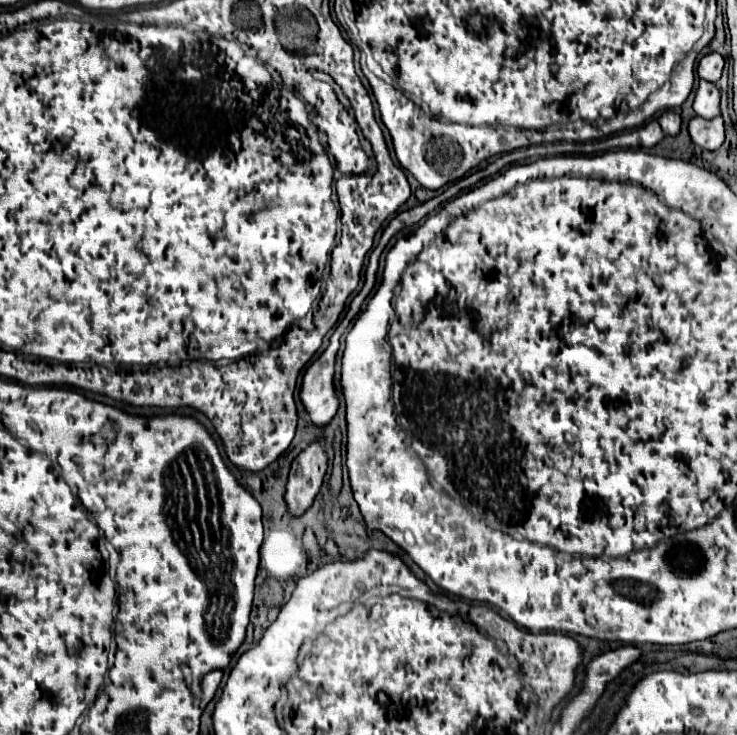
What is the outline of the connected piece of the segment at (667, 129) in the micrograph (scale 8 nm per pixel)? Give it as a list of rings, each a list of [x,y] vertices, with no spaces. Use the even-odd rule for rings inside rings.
[[[672,111],[662,113],[658,123],[666,135],[678,135],[678,131],[680,131],[680,115],[676,115]]]

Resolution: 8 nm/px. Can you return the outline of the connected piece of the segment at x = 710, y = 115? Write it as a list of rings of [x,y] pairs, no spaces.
[[[700,79],[700,85],[694,97],[694,111],[704,119],[714,119],[720,115],[720,91],[714,83]]]

